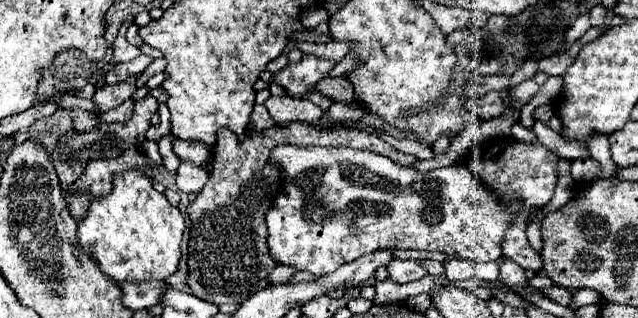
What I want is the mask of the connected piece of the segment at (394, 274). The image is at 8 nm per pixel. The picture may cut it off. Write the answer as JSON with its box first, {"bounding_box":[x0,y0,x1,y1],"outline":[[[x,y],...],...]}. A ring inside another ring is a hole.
{"bounding_box":[387,260,427,284],"outline":[[[393,260],[387,270],[389,270],[389,280],[399,284],[407,284],[411,280],[427,276],[427,268],[419,260]]]}

